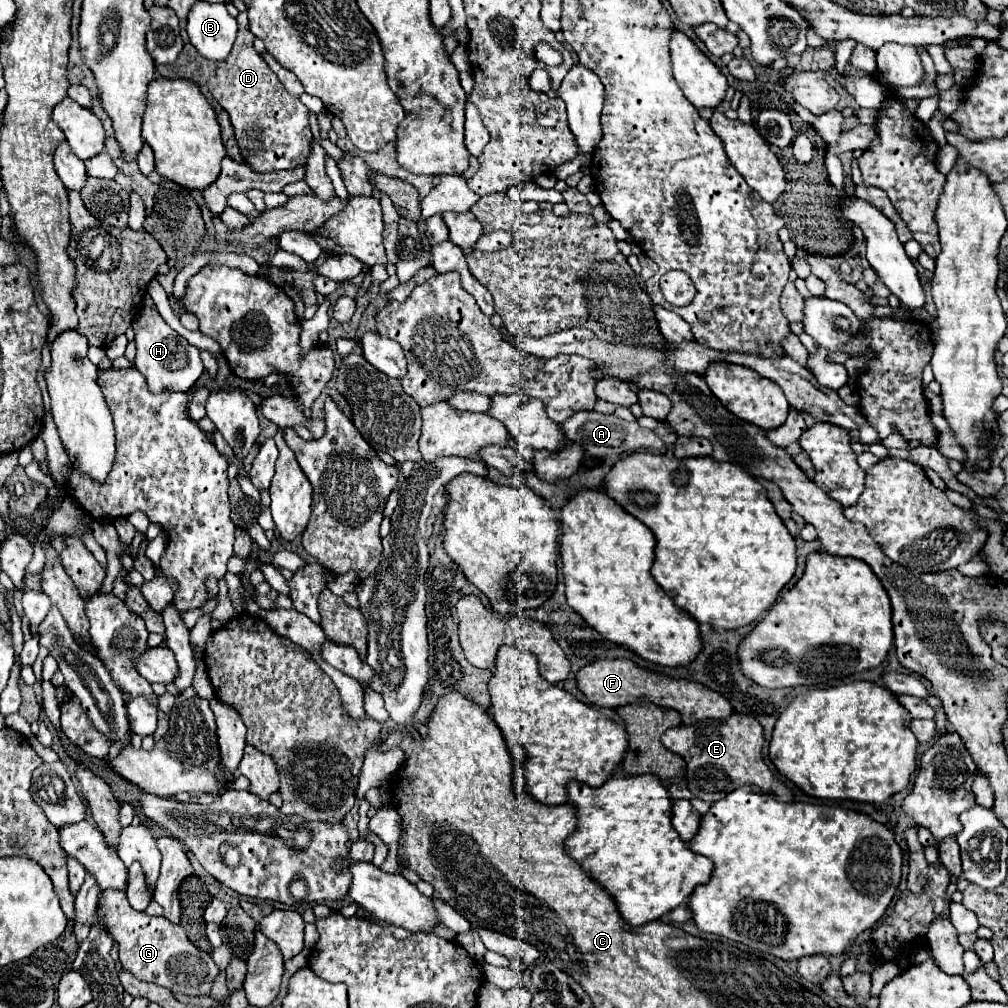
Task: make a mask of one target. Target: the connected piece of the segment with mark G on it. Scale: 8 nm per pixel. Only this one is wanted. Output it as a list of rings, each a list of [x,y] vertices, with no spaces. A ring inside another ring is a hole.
[[[104,890],[100,894],[98,910],[104,914],[104,924],[112,938],[120,946],[120,962],[136,978],[154,982],[172,992],[188,996],[206,996],[212,990],[214,980],[218,978],[218,966],[212,960],[210,952],[196,948],[182,924],[168,922],[164,916],[148,916],[146,912],[136,912],[122,890]]]

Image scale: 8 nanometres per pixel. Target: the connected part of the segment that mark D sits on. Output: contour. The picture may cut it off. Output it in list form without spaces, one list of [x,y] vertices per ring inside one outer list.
[[[238,30],[228,60],[212,62],[204,60],[184,36],[184,48],[178,60],[168,66],[158,66],[156,70],[164,78],[186,78],[212,92],[218,104],[228,112],[242,156],[252,170],[272,172],[302,166],[314,142],[308,124],[308,108],[284,90],[266,60],[252,48],[252,40],[254,34],[250,30]]]

